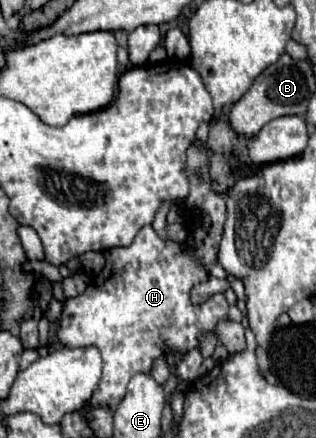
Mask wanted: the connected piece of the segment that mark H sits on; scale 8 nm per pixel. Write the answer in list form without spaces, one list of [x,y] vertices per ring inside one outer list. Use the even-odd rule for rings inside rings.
[[[195,144],[187,150],[187,170],[191,174],[191,194],[189,198],[181,204],[189,220],[185,222],[187,226],[187,242],[177,244],[177,242],[163,242],[151,226],[145,226],[133,240],[131,246],[127,248],[113,248],[109,252],[109,262],[105,264],[103,272],[97,276],[97,280],[77,298],[69,298],[63,302],[63,314],[59,320],[59,340],[67,348],[85,348],[85,346],[97,346],[103,358],[103,378],[99,388],[95,390],[91,404],[87,406],[111,406],[117,408],[117,404],[123,400],[127,392],[127,384],[133,374],[137,372],[149,372],[151,364],[155,358],[167,354],[167,352],[187,352],[191,348],[199,346],[199,338],[203,332],[213,332],[217,320],[227,318],[229,304],[223,294],[211,296],[205,304],[193,306],[189,300],[189,290],[195,282],[205,280],[207,272],[205,268],[213,266],[217,262],[217,244],[223,234],[223,222],[225,222],[225,198],[227,194],[215,194],[209,190],[209,178],[207,178],[207,152],[199,150]],[[195,170],[201,170],[201,180],[195,178]],[[191,254],[201,256],[203,264],[193,262]]]

